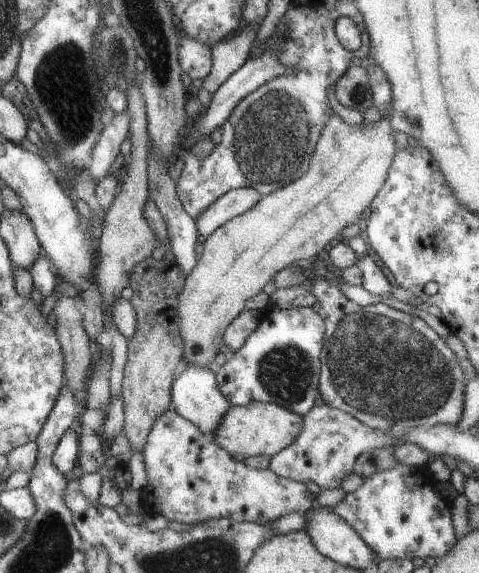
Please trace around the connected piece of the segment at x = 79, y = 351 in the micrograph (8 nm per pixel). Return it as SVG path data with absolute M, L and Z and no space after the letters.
M59 296L52 308L55 315L55 336L61 346L64 362L64 383L81 396L85 388L85 372L91 364L89 337L82 327L82 315L72 298Z

